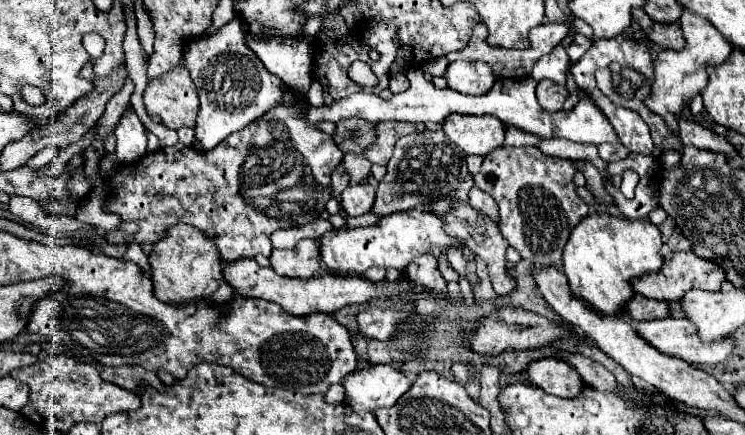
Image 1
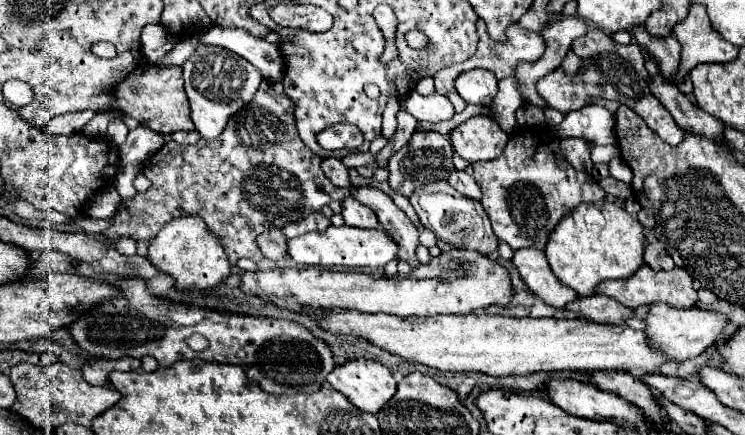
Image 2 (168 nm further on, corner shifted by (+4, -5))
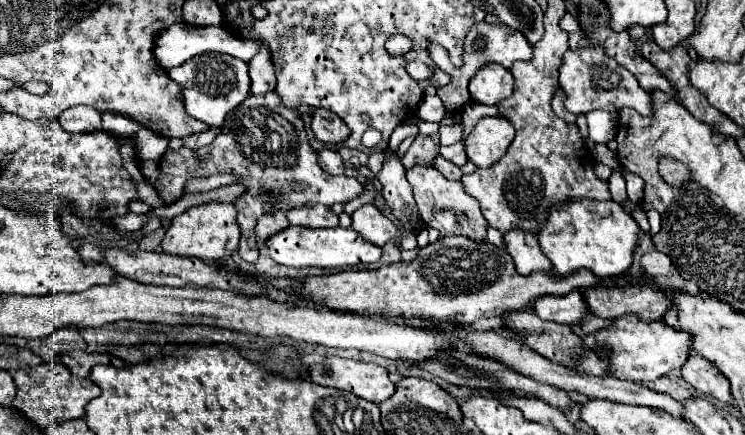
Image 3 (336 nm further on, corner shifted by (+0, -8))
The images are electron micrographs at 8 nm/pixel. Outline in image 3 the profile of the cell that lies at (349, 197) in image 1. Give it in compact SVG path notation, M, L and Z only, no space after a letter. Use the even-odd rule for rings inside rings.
M364 204L352 214L352 228L376 246L384 246L398 236L398 228L374 204Z

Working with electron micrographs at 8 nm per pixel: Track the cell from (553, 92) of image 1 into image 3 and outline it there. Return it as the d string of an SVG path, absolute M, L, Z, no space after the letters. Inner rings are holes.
M578 48L576 52L568 50L564 54L564 62L560 66L560 88L566 94L564 106L572 114L584 114L592 110L608 110L618 112L620 108L636 108L642 116L652 116L652 96L650 92L644 92L632 76L632 72L620 68L616 60L612 60L602 48Z

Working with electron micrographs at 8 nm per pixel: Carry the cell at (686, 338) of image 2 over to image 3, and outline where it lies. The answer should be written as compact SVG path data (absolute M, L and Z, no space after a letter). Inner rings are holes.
M622 316L610 328L586 336L584 344L590 350L612 350L612 354L604 358L606 362L610 362L610 376L630 382L650 382L684 366L684 360L688 360L690 356L688 340L692 340L688 332L676 332L676 328L664 324L662 320L644 322L638 316Z

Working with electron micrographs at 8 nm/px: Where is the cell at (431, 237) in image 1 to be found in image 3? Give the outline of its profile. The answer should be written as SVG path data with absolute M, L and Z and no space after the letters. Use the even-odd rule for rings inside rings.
M288 226L284 232L278 232L272 236L268 242L270 248L270 258L278 264L292 266L292 268L306 268L306 266L316 266L316 268L346 268L346 266L358 266L358 264L374 264L380 262L382 258L382 248L370 244L364 240L358 232L352 228L294 228Z

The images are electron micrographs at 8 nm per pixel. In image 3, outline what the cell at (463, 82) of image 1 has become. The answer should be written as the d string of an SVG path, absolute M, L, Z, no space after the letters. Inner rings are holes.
M486 64L470 80L470 94L480 104L498 104L508 98L514 88L514 76L498 64Z

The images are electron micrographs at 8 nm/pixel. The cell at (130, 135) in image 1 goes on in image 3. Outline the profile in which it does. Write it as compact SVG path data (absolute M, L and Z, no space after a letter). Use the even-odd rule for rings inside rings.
M140 128L136 132L136 154L142 162L146 160L160 160L168 148L168 138L150 132L148 128Z

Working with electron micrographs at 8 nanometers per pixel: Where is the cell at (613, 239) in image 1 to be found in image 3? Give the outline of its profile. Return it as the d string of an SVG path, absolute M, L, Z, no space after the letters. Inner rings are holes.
M588 198L552 208L546 228L538 234L540 248L550 258L556 274L570 276L578 270L590 270L598 278L614 278L628 272L638 238L640 226L618 202L596 202Z

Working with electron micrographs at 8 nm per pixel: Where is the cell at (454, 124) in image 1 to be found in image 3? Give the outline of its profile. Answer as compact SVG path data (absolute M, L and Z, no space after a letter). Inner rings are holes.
M504 116L480 118L478 124L472 128L466 144L468 160L480 168L488 168L496 164L508 150L514 140L514 126Z

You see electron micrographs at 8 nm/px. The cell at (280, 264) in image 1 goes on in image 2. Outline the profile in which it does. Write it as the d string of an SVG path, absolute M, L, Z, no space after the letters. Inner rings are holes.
M270 227L264 233L260 233L256 237L256 245L260 247L260 251L264 253L266 259L278 261L278 259L286 257L286 237L276 227Z

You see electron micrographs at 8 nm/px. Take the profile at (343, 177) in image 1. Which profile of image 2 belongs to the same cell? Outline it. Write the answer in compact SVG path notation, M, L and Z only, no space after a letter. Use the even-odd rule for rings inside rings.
M326 157L322 161L322 171L326 173L326 177L340 187L348 187L350 185L350 177L348 177L348 169L342 165L342 161L338 157Z

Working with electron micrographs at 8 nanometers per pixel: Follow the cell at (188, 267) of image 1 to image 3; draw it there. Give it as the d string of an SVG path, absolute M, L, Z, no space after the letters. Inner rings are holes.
M208 202L202 206L188 208L180 216L172 218L172 226L166 230L166 236L162 240L162 254L190 256L220 266L220 260L236 252L238 242L240 242L240 228L236 224L236 208L232 204Z

